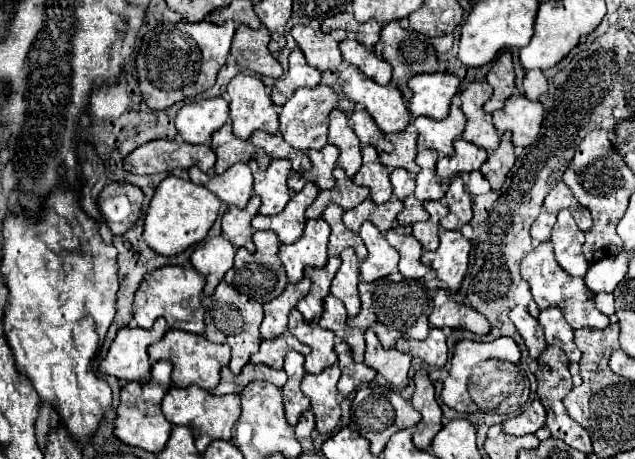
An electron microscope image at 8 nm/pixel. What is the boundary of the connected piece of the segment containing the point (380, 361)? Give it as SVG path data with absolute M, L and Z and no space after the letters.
M366 330L366 356L364 362L382 374L390 384L398 390L404 390L408 384L408 370L412 356L406 352L398 352L394 348L382 348L374 330Z

